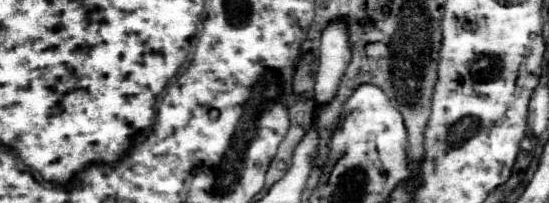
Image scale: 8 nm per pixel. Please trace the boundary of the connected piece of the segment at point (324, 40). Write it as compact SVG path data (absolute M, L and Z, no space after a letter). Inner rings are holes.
M331 23L321 35L321 63L315 83L315 101L331 101L349 63L351 47L345 23Z

